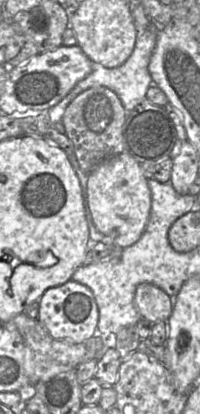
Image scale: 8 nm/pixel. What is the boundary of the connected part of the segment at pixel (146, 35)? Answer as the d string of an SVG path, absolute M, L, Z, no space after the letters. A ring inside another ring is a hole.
M152 23L144 32L139 32L136 38L134 50L124 64L116 68L106 68L99 63L92 63L92 72L84 80L80 81L67 96L58 104L48 110L51 125L62 121L63 114L69 103L81 92L94 86L103 86L114 91L122 102L126 112L129 113L142 99L146 97L148 88L153 83L149 72L149 62L155 49L157 31L159 29Z

